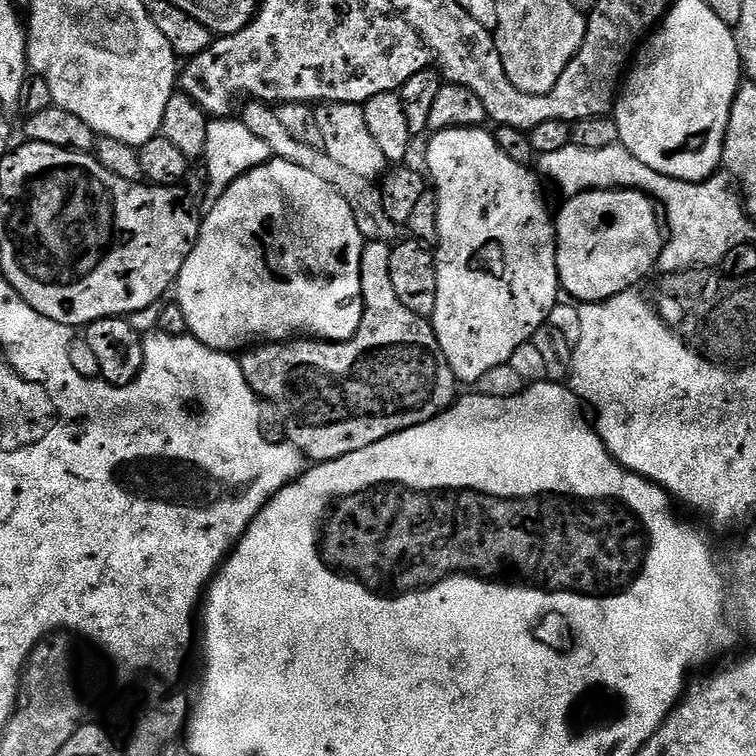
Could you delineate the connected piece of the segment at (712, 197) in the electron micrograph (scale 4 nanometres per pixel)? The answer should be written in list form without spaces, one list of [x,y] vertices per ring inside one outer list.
[[[569,142],[562,150],[540,156],[537,161],[535,171],[545,181],[548,179],[561,192],[561,197],[597,190],[631,190],[655,201],[666,221],[666,243],[658,257],[661,273],[682,272],[693,266],[716,266],[730,254],[728,244],[732,244],[732,240],[728,240],[728,236],[736,236],[736,205],[740,197],[727,175],[717,174],[699,184],[671,180],[650,170],[650,166],[640,164],[619,142],[606,146],[606,150],[586,150]]]

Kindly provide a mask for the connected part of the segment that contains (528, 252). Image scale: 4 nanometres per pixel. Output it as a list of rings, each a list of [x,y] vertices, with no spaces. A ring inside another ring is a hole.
[[[481,126],[479,128],[451,128],[437,132],[431,137],[432,141],[428,144],[428,153],[424,156],[425,162],[428,163],[429,173],[427,172],[427,175],[430,177],[431,187],[432,184],[436,187],[436,248],[434,247],[436,301],[430,323],[450,370],[456,375],[457,381],[464,383],[465,380],[470,386],[475,385],[477,380],[489,373],[494,367],[509,363],[511,355],[523,343],[531,341],[532,335],[539,327],[548,323],[548,315],[554,310],[562,296],[558,266],[556,265],[554,220],[550,212],[548,216],[548,208],[544,205],[544,196],[540,193],[541,181],[531,167],[528,167],[529,169],[523,168],[510,153],[503,152],[499,142],[486,129],[487,127]]]

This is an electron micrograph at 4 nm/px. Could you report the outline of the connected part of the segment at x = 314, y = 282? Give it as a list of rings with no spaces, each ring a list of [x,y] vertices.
[[[272,158],[237,178],[218,198],[216,204],[207,209],[205,216],[208,217],[203,217],[200,235],[192,246],[192,253],[184,257],[184,265],[174,285],[174,300],[180,305],[182,314],[186,314],[188,332],[206,347],[236,354],[253,346],[279,344],[291,341],[293,338],[319,338],[325,342],[343,342],[356,333],[364,313],[360,258],[366,241],[358,230],[358,222],[354,222],[350,206],[346,206],[346,198],[342,198],[333,188],[326,186],[322,178],[310,174],[310,170],[302,170],[302,166],[294,166],[294,162]]]

